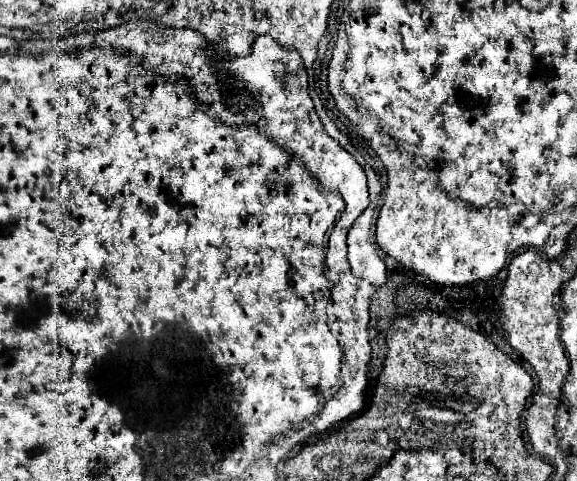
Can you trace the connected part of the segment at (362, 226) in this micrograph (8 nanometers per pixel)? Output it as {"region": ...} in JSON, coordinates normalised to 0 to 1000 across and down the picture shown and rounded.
{"region":[[[631,341],[641,391],[641,428],[617,453],[614,470],[603,482],[603,545],[610,570],[620,578],[634,578],[648,590],[648,599],[669,586],[669,553],[655,528],[655,507],[648,499],[648,445],[662,399],[659,366],[645,353],[645,345]]]}

